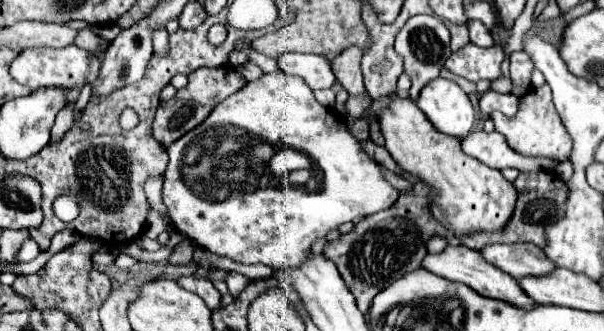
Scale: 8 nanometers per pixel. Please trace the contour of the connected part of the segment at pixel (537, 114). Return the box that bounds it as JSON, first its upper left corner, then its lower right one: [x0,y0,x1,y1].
[490,85,570,159]

